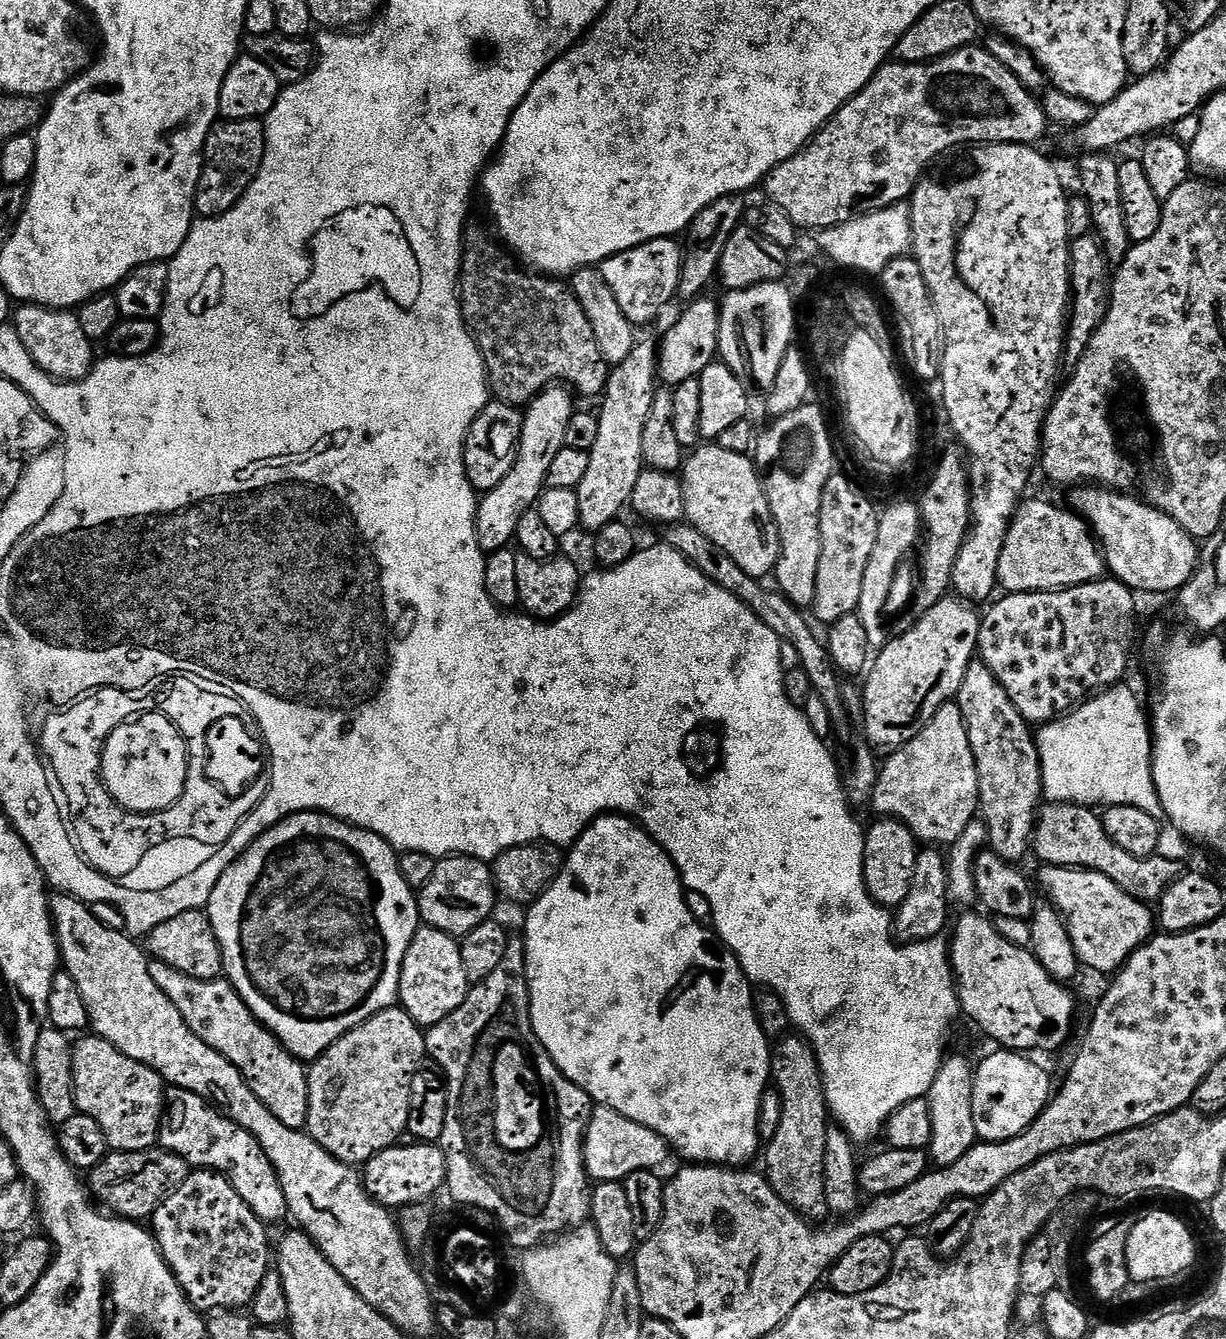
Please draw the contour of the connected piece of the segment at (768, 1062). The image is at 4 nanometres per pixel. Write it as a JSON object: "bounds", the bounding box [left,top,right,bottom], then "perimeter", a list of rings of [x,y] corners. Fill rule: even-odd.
{"bounds":[522,814,772,1166],"perimeter":[[[605,814],[597,816],[588,829],[584,831],[575,844],[571,845],[570,851],[567,853],[564,868],[556,876],[556,880],[546,889],[533,904],[527,909],[528,917],[524,920],[524,933],[522,939],[524,941],[524,953],[526,954],[526,966],[528,967],[528,993],[530,994],[530,1014],[532,1015],[532,1025],[536,1031],[537,1038],[542,1042],[542,1046],[550,1054],[552,1061],[558,1066],[558,1070],[562,1070],[562,1074],[566,1078],[570,1078],[570,1082],[574,1082],[581,1090],[589,1096],[597,1105],[607,1105],[609,1108],[618,1110],[618,1114],[622,1114],[626,1118],[630,1118],[634,1122],[638,1122],[642,1126],[646,1126],[650,1130],[654,1130],[663,1140],[667,1140],[673,1149],[676,1148],[685,1156],[685,1161],[695,1162],[697,1164],[715,1164],[717,1166],[744,1166],[747,1160],[752,1160],[762,1148],[760,1138],[760,1103],[765,1092],[770,1088],[770,1077],[772,1075],[772,1048],[766,1033],[762,1030],[762,1026],[758,1026],[758,1018],[754,1010],[753,985],[747,976],[744,975],[744,965],[737,958],[734,952],[728,949],[727,944],[720,939],[715,931],[709,930],[705,925],[700,924],[694,918],[694,914],[690,914],[688,909],[688,897],[684,881],[680,878],[680,871],[676,869],[676,864],[651,834],[645,832],[643,827],[637,821],[623,814]]]}

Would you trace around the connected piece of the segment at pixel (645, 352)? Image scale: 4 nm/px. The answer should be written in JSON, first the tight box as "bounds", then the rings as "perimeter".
{"bounds":[576,339,658,534],"perimeter":[[[642,339],[636,342],[626,360],[608,373],[608,387],[602,393],[604,405],[598,411],[598,442],[588,453],[590,466],[586,478],[576,489],[580,528],[594,534],[602,526],[617,519],[623,508],[629,507],[634,494],[634,482],[646,465],[642,458],[642,430],[650,418],[652,403],[658,391],[658,348]]]}

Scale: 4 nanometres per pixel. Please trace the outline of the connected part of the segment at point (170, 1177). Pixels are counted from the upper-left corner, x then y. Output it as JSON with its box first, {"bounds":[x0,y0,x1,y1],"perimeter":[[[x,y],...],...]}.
{"bounds":[90,1146,189,1222],"perimeter":[[[163,1146],[147,1148],[141,1152],[112,1150],[97,1168],[91,1169],[90,1191],[109,1213],[144,1222],[155,1214],[168,1195],[179,1190],[187,1182],[189,1175],[188,1161]]]}

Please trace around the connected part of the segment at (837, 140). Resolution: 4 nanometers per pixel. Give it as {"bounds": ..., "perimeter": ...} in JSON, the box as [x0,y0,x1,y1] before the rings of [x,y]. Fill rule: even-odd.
{"bounds":[762,46,1050,230],"perimeter":[[[973,46],[970,48],[963,48],[962,50],[958,50],[954,54],[950,54],[949,56],[944,56],[940,60],[930,60],[927,64],[902,64],[899,62],[885,62],[884,65],[877,70],[870,78],[870,82],[868,85],[859,92],[857,96],[851,96],[842,107],[840,107],[831,118],[829,118],[827,124],[824,125],[823,128],[820,129],[819,132],[816,133],[815,136],[812,137],[811,140],[808,141],[807,144],[804,145],[800,151],[795,152],[789,160],[786,162],[782,162],[775,168],[772,172],[769,172],[767,176],[764,177],[762,181],[762,189],[764,188],[764,192],[769,201],[775,204],[777,208],[781,208],[784,213],[790,218],[790,222],[794,222],[797,226],[797,229],[804,230],[804,228],[812,228],[811,230],[823,230],[826,228],[837,228],[840,224],[845,224],[846,222],[850,222],[851,220],[855,220],[857,216],[864,216],[867,212],[877,212],[879,208],[889,208],[891,204],[898,204],[904,201],[907,201],[909,197],[911,197],[912,191],[916,189],[916,183],[919,182],[920,177],[924,175],[926,169],[939,157],[941,154],[947,153],[949,150],[955,150],[961,146],[968,145],[978,145],[978,144],[1027,144],[1029,146],[1035,145],[1037,142],[1035,140],[1040,140],[1044,136],[1044,131],[1049,131],[1050,125],[1048,123],[1048,119],[1046,118],[1046,114],[1042,110],[1042,106],[1040,105],[1039,99],[1029,89],[1024,88],[1022,86],[1022,82],[1018,82],[1018,78],[1014,78],[1014,74],[1010,74],[1010,70],[1006,70],[1006,66],[1002,66],[1002,62],[998,62],[998,58],[994,58],[988,53],[987,47],[984,46]]]}

